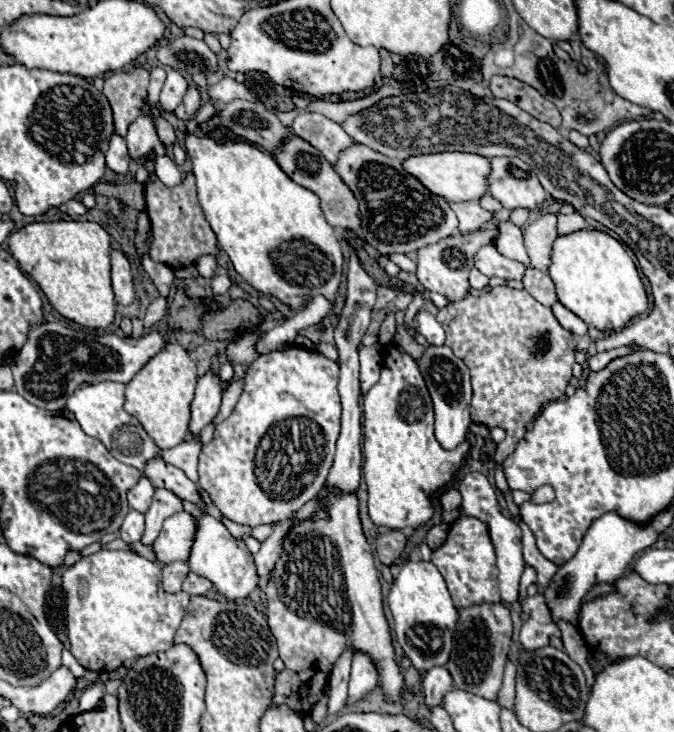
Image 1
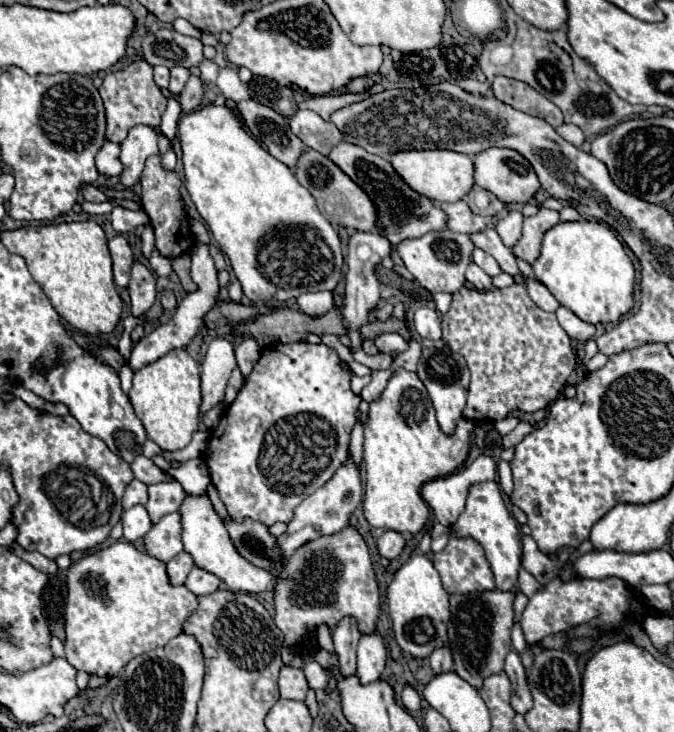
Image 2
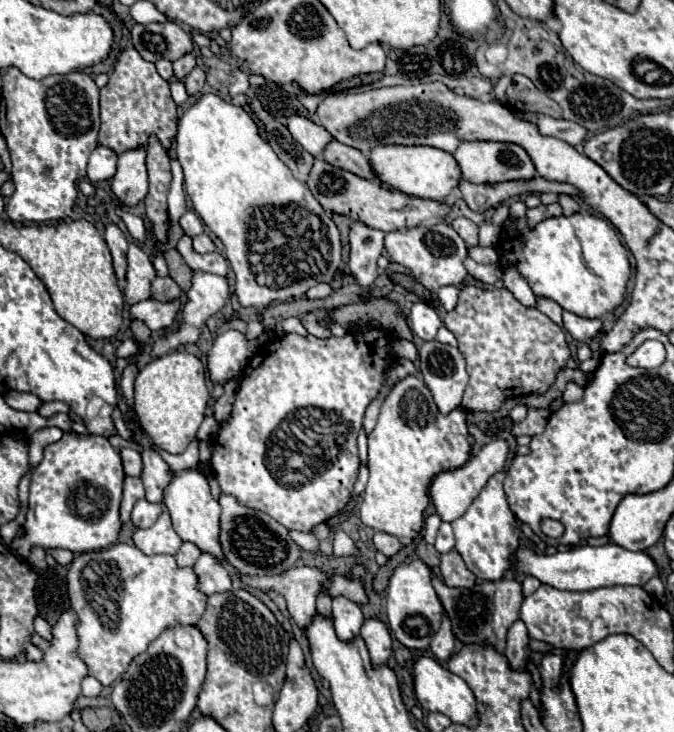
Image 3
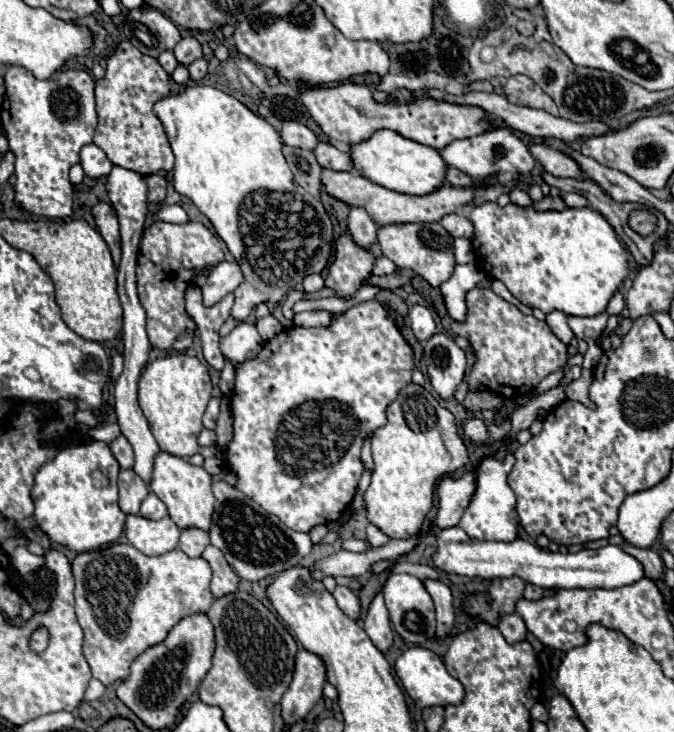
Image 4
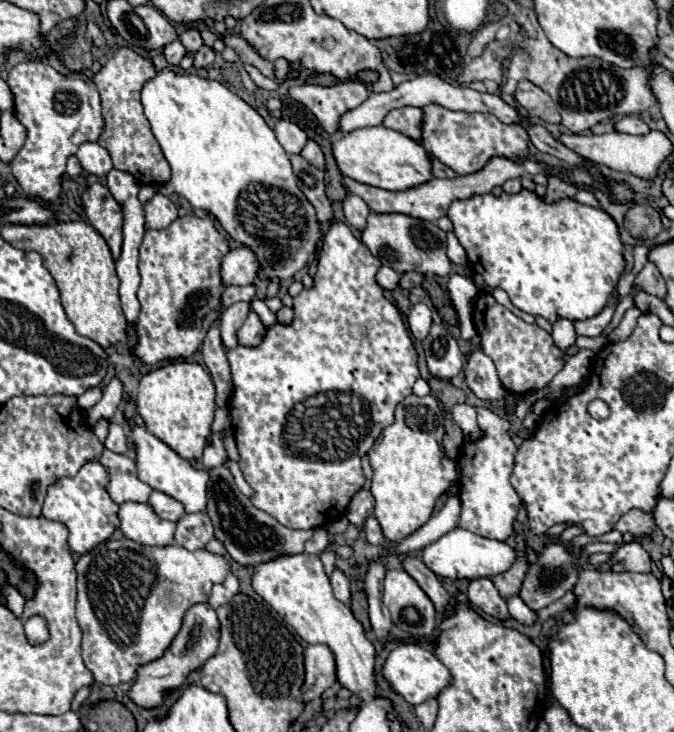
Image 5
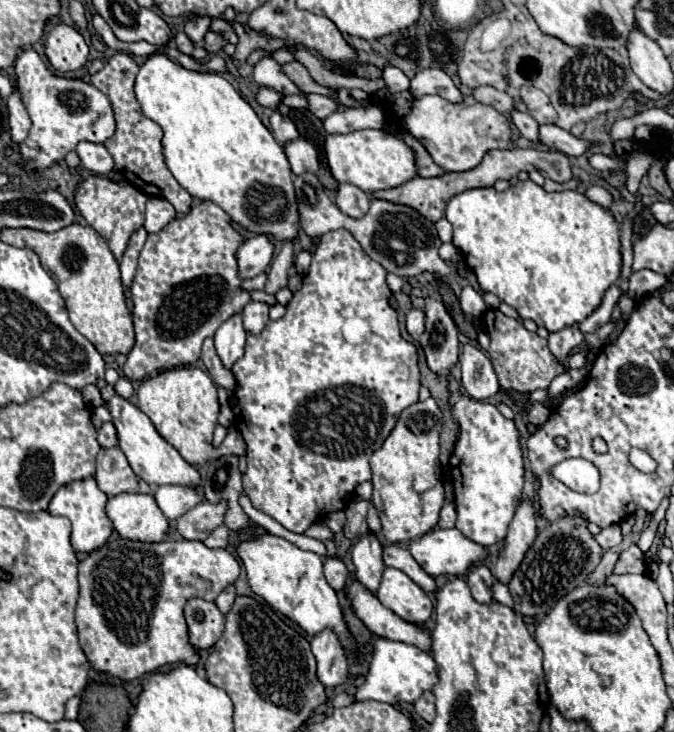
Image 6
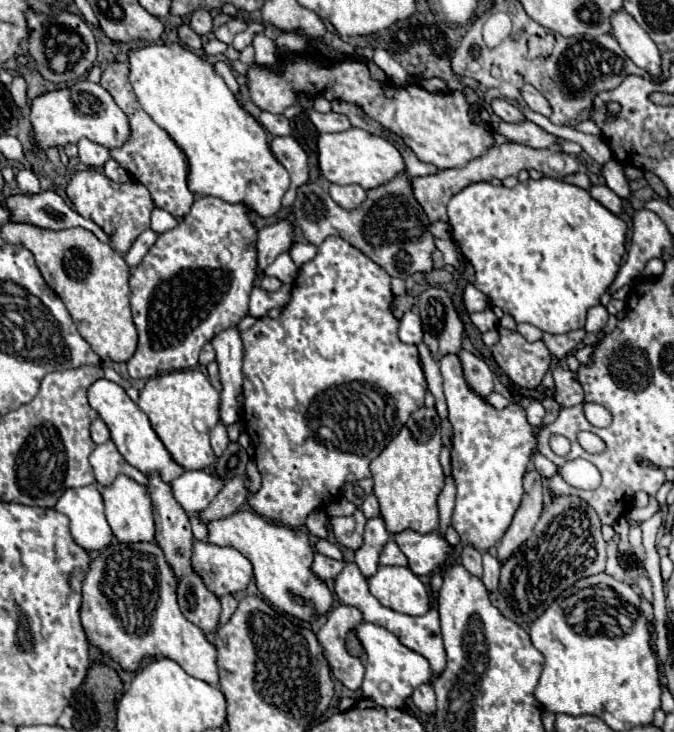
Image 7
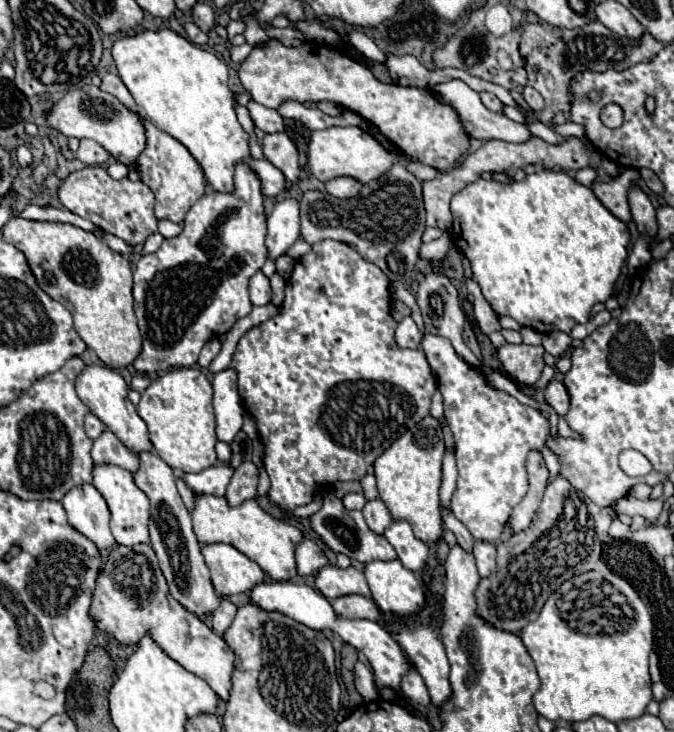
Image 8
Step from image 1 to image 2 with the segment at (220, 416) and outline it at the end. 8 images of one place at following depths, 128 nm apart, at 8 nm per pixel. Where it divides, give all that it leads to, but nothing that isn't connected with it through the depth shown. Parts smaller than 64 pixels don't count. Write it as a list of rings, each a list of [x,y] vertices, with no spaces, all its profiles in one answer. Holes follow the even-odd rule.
[[[244,338],[240,342],[240,346],[236,348],[236,360],[238,360],[238,368],[242,372],[242,376],[246,378],[250,374],[250,370],[254,368],[254,364],[260,358],[260,346],[256,344],[254,338]]]

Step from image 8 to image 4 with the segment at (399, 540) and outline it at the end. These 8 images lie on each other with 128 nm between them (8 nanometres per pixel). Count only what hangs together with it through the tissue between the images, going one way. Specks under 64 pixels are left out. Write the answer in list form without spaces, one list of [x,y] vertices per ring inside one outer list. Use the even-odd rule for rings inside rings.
[[[460,526],[440,530],[436,536],[436,550],[432,554],[432,566],[458,576],[470,578],[508,578],[520,576],[530,584],[540,588],[618,588],[626,584],[634,584],[644,576],[642,564],[626,554],[620,546],[602,546],[598,550],[584,548],[578,554],[562,554],[544,550],[528,540],[512,540],[512,542],[478,542],[470,538]]]

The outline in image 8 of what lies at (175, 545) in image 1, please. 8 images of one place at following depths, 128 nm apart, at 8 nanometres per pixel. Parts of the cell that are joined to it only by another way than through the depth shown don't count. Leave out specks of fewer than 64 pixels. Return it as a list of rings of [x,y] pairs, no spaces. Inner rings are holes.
[[[96,464],[92,470],[92,478],[94,478],[92,484],[104,496],[104,500],[112,512],[110,528],[112,528],[116,542],[122,546],[134,546],[134,544],[142,544],[142,542],[148,544],[150,542],[150,536],[148,536],[150,502],[148,502],[146,494],[134,484],[132,474],[114,464]]]

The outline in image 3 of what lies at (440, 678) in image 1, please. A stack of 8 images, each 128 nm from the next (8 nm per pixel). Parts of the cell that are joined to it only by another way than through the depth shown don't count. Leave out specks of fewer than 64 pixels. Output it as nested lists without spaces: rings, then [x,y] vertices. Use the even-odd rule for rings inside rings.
[[[442,616],[442,624],[440,630],[436,632],[434,640],[430,642],[430,650],[434,652],[434,656],[438,660],[448,660],[454,652],[454,634],[452,634],[452,624],[448,620],[448,616]]]

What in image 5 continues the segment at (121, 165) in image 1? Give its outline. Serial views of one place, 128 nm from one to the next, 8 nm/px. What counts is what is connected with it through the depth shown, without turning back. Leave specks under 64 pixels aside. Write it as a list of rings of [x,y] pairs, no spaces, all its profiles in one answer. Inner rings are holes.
[[[84,142],[80,144],[76,152],[82,168],[94,176],[106,176],[112,170],[112,160],[106,148],[102,148],[96,142]]]

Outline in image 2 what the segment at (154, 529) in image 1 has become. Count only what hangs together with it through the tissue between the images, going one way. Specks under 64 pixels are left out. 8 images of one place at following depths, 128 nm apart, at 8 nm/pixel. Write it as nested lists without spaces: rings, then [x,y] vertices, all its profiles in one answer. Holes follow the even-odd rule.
[[[168,478],[158,484],[150,484],[146,510],[152,518],[152,522],[158,522],[168,512],[176,512],[180,502],[184,500],[184,496],[186,496],[184,488],[174,478]]]

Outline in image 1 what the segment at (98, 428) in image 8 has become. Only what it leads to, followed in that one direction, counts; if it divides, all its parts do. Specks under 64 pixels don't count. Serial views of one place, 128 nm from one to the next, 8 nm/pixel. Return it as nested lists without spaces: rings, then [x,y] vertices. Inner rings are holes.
[[[154,458],[154,460],[146,462],[146,468],[142,474],[154,484],[154,488],[172,490],[182,500],[190,500],[198,506],[204,506],[202,498],[198,494],[198,486],[192,480],[188,480],[186,474],[182,470],[178,470],[176,466],[170,466],[164,460]]]

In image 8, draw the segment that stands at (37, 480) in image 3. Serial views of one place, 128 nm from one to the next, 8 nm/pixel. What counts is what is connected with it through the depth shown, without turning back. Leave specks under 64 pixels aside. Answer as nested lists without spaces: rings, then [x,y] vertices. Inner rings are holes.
[[[82,484],[72,488],[64,498],[62,506],[68,514],[68,522],[88,536],[100,550],[112,548],[116,544],[110,532],[110,510],[102,494],[92,484]]]

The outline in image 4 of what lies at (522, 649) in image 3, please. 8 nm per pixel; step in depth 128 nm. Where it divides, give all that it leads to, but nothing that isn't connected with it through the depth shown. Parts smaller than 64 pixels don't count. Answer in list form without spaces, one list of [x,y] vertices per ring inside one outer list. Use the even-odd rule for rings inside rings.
[[[516,612],[514,614],[502,614],[502,616],[498,616],[498,630],[502,632],[502,636],[510,644],[526,638],[526,624],[524,624],[524,620]]]

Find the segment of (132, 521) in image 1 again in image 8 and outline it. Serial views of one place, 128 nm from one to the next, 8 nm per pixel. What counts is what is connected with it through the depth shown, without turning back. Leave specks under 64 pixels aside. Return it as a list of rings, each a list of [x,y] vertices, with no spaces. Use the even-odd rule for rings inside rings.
[[[216,464],[196,474],[184,474],[184,482],[194,494],[214,494],[224,496],[232,478],[232,468],[228,464]]]

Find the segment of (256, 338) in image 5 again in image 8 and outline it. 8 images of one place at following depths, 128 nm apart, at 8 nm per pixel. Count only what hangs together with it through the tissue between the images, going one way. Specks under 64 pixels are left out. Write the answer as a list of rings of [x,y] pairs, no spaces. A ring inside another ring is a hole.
[[[258,270],[252,278],[250,278],[250,300],[254,306],[264,306],[270,302],[272,290],[270,290],[270,282],[268,278]]]

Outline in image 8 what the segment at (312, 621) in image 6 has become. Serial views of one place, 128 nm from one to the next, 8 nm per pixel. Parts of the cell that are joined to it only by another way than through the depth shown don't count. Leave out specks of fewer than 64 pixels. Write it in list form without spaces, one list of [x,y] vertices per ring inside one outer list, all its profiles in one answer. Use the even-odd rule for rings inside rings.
[[[194,496],[194,508],[190,516],[200,544],[230,544],[254,560],[274,580],[290,580],[296,574],[294,546],[302,540],[302,532],[292,524],[272,518],[254,498],[242,502],[240,506],[230,506],[224,496]]]

